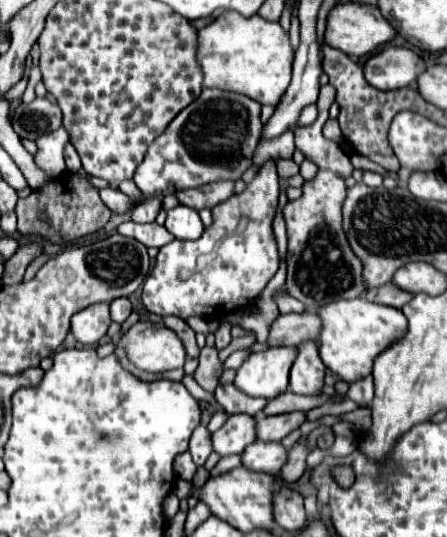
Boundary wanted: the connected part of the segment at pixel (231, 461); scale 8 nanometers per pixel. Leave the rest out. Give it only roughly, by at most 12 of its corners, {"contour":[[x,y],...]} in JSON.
{"contour":[[241,456],[221,458],[211,476],[225,474],[235,466],[241,466]]}

